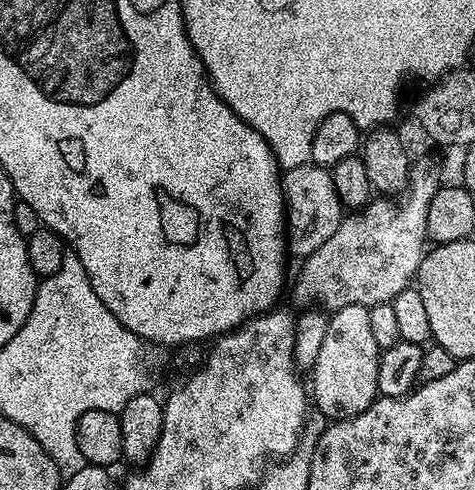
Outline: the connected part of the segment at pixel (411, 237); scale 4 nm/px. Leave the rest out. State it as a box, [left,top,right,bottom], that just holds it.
[295,158,441,312]

